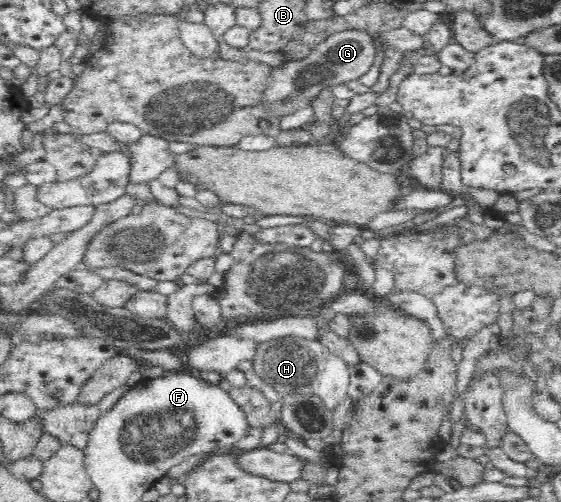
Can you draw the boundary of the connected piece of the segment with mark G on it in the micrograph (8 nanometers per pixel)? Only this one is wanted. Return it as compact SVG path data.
M345 29L329 35L304 58L290 60L273 68L268 79L268 89L264 91L264 98L268 98L268 106L272 106L272 115L278 114L283 117L311 106L311 99L317 96L325 85L333 87L358 80L372 67L378 49L376 35L364 29Z

